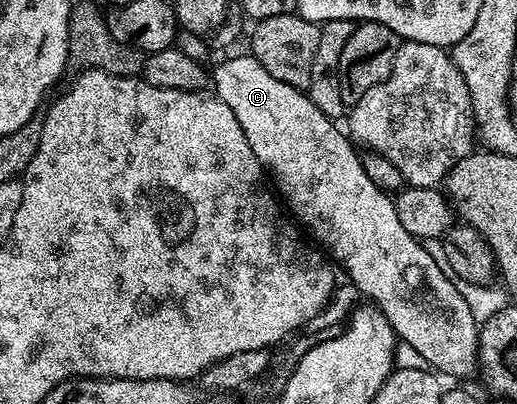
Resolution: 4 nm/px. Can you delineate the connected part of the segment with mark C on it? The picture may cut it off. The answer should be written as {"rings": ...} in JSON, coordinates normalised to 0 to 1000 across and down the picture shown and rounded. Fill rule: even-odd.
{"rings":[[[485,134],[449,139],[443,149],[429,151],[420,163],[418,181],[412,188],[408,181],[406,198],[408,205],[410,198],[418,205],[416,235],[437,252],[445,272],[453,272],[453,292],[460,292],[460,312],[468,312],[468,332],[476,332],[484,371],[491,371],[499,401],[516,418],[524,443],[526,436],[534,443],[544,475],[540,483],[557,493],[567,525],[563,532],[603,572],[602,592],[652,656],[658,651],[665,661],[683,708],[700,730],[720,740],[714,745],[735,765],[747,797],[754,797],[754,807],[766,819],[768,834],[809,866],[816,886],[824,886],[830,913],[861,933],[919,923],[925,911],[921,869],[928,844],[925,802],[896,743],[884,696],[867,673],[851,668],[845,651],[824,629],[818,601],[801,592],[779,564],[778,550],[770,550],[764,493],[723,460],[716,441],[708,441],[708,421],[700,421],[683,349],[663,324],[658,329],[650,319],[652,300],[623,282],[623,272],[607,262],[594,225],[553,203],[538,203],[530,183],[515,183],[515,163],[507,163],[507,153],[499,153]]]}

